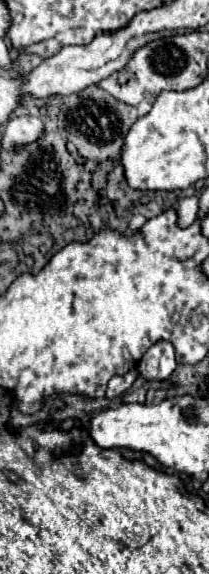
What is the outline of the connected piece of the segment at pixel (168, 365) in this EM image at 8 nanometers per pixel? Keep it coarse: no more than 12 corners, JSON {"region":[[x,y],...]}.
{"region":[[157,341],[137,365],[147,381],[163,381],[175,371],[175,349]]}

